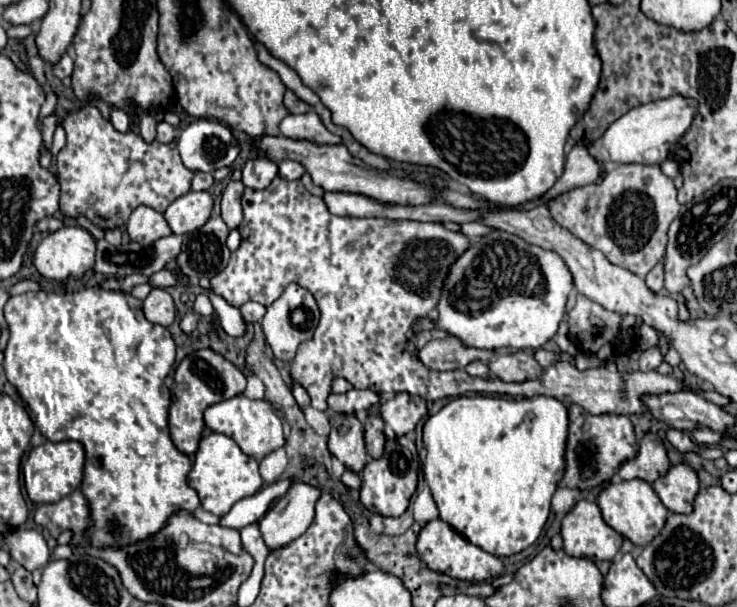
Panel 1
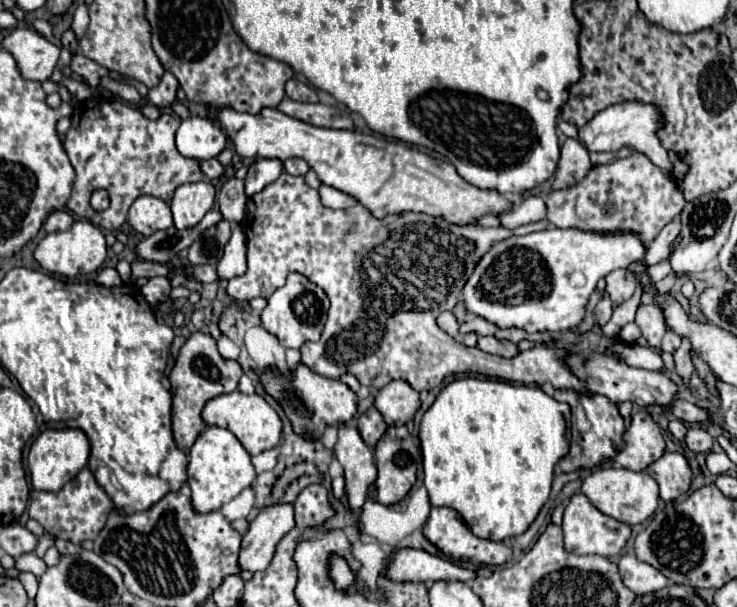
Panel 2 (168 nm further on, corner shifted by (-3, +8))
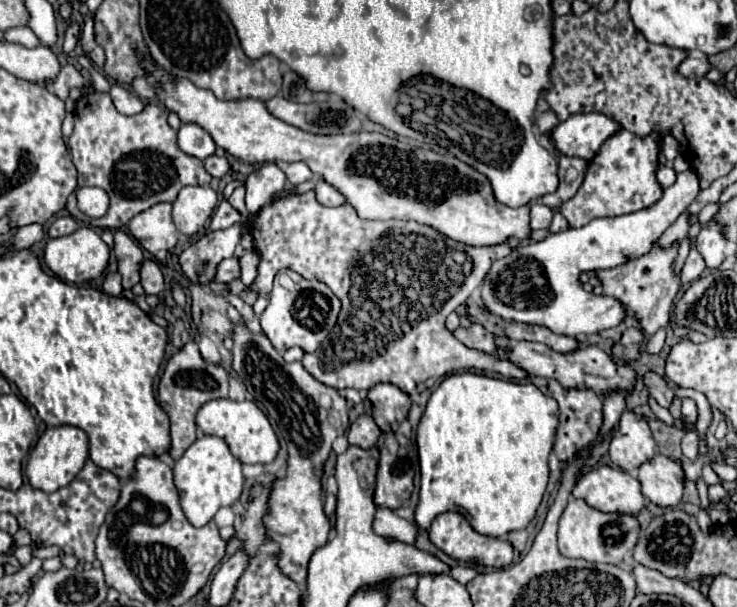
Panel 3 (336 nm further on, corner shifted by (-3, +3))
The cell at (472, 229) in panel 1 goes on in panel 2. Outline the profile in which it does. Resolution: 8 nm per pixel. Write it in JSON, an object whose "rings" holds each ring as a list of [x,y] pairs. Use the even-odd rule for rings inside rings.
{"rings":[[[535,198],[535,200],[525,200],[515,210],[501,214],[499,222],[507,230],[515,230],[517,226],[523,226],[529,222],[539,222],[543,218],[545,218],[545,202],[543,202],[543,198]]]}

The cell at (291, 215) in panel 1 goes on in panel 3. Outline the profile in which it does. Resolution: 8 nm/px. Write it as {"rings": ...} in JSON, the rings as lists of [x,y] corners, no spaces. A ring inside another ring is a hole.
{"rings":[[[283,189],[283,197],[277,199],[275,205],[267,205],[255,215],[253,241],[257,253],[261,255],[261,265],[251,289],[255,289],[259,295],[271,291],[273,277],[279,269],[289,267],[305,279],[315,277],[317,281],[323,281],[343,301],[343,311],[337,327],[329,333],[329,339],[325,339],[321,349],[315,353],[305,353],[301,361],[305,371],[327,387],[353,387],[361,391],[371,389],[377,383],[393,383],[407,395],[415,397],[427,387],[433,387],[437,379],[455,371],[477,369],[485,373],[499,373],[505,379],[527,377],[527,373],[515,369],[515,365],[509,361],[495,361],[495,357],[487,353],[465,347],[461,341],[455,341],[451,331],[445,329],[447,315],[483,283],[487,271],[497,259],[503,259],[513,251],[505,243],[493,247],[469,247],[443,237],[439,231],[427,225],[417,225],[413,221],[365,221],[347,201],[339,207],[325,207],[315,199],[313,191],[291,195],[289,189]],[[397,273],[409,273],[409,287],[395,285]]]}

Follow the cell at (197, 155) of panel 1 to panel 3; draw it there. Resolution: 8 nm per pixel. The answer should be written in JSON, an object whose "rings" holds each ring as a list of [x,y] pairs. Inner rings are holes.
{"rings":[[[195,123],[181,125],[179,147],[187,155],[193,155],[193,157],[199,157],[199,159],[207,159],[211,153],[215,153],[215,143],[213,143],[211,135]]]}

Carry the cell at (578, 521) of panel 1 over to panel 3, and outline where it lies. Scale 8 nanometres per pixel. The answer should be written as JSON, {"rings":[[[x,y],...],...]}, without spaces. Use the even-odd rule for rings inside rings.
{"rings":[[[569,499],[557,531],[559,553],[563,557],[585,559],[591,563],[621,563],[623,557],[635,547],[639,537],[639,521],[633,515],[625,513],[603,513],[589,507],[583,499]]]}

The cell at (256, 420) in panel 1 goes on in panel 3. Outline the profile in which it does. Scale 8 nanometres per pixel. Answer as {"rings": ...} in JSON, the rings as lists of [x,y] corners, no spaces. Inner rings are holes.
{"rings":[[[215,399],[215,401],[209,401],[205,403],[199,413],[197,413],[197,427],[205,433],[205,435],[215,435],[215,437],[221,437],[227,445],[229,445],[229,451],[241,461],[241,463],[271,463],[279,451],[279,441],[277,441],[277,435],[267,419],[267,415],[253,403],[253,401],[231,401],[231,399]]]}

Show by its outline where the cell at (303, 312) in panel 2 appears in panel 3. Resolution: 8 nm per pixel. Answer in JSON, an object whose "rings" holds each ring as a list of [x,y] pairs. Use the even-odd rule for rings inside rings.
{"rings":[[[283,269],[275,275],[275,283],[269,295],[269,305],[259,319],[263,333],[271,339],[271,343],[279,353],[285,353],[291,347],[301,347],[305,353],[313,353],[333,329],[339,311],[341,311],[341,301],[329,291],[325,283],[307,281],[295,271]]]}

